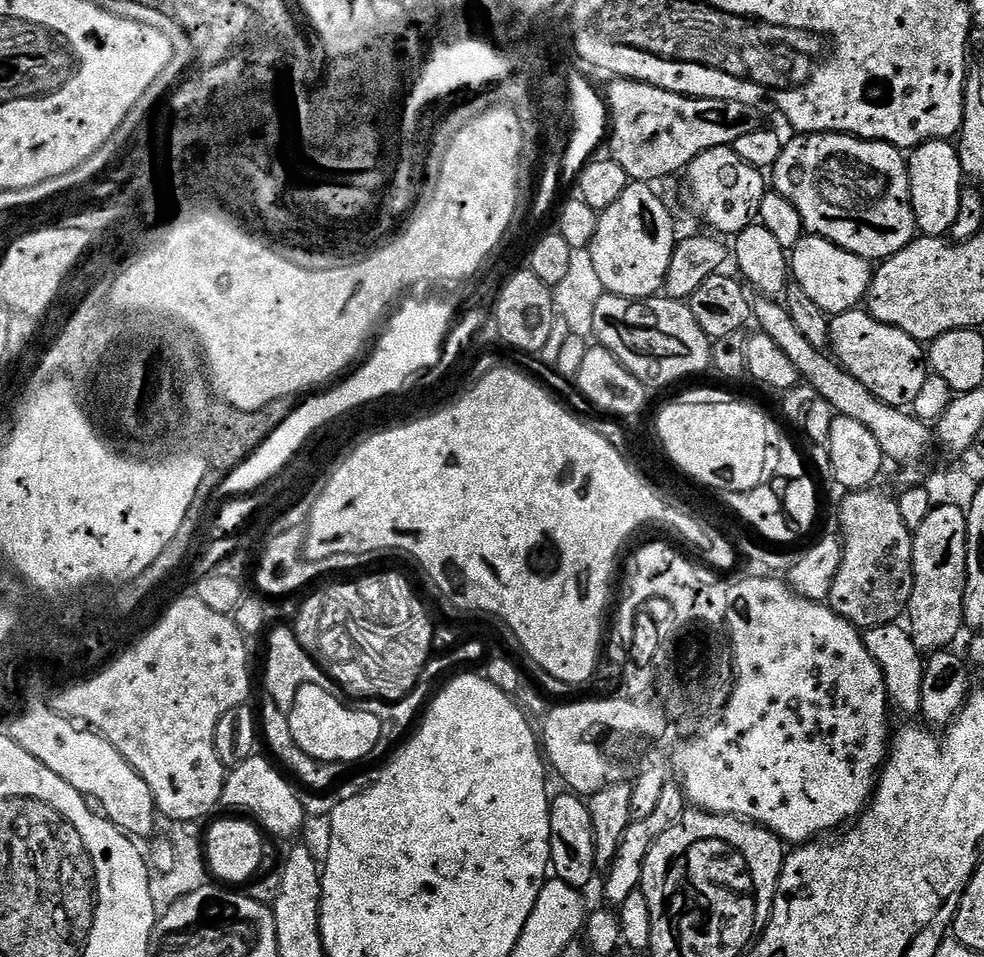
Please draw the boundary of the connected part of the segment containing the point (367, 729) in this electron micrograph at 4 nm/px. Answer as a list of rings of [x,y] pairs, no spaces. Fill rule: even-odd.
[[[302,686],[294,698],[294,706],[286,715],[294,742],[298,742],[310,758],[324,764],[351,766],[355,760],[364,760],[375,748],[381,747],[380,723],[374,714],[362,714],[359,706],[347,708],[342,701],[340,696],[326,694],[326,690],[318,686]]]

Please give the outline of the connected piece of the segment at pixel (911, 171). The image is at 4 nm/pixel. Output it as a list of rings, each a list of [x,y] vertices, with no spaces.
[[[931,140],[911,149],[906,159],[910,198],[919,235],[947,237],[954,226],[954,218],[958,218],[960,199],[966,187],[966,177],[960,165],[957,145],[946,140]]]

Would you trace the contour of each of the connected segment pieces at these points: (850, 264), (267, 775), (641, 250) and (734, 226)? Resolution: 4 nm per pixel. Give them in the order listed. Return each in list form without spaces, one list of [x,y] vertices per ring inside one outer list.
[[[806,234],[790,250],[790,276],[795,284],[802,286],[806,290],[806,295],[823,312],[829,314],[839,314],[841,312],[850,312],[859,309],[865,303],[868,295],[868,288],[872,285],[873,265],[867,260],[858,258],[858,254],[850,254],[842,250],[834,242],[830,242],[821,236]]]
[[[253,754],[248,760],[231,769],[224,781],[220,804],[249,812],[244,814],[251,817],[269,837],[292,836],[295,832],[297,835],[303,829],[306,819],[303,802],[298,792],[288,785],[289,777],[271,759],[268,760],[263,760],[260,754]]]
[[[632,182],[626,190],[622,190],[622,198],[614,202],[606,211],[599,213],[600,221],[594,230],[594,238],[590,245],[595,272],[599,275],[605,293],[614,296],[625,296],[633,302],[644,302],[657,295],[664,287],[664,279],[670,270],[670,258],[678,243],[676,224],[664,205],[664,200],[655,192],[648,182]]]
[[[731,146],[698,154],[698,158],[688,163],[682,179],[688,187],[693,210],[712,227],[709,229],[713,233],[724,238],[734,238],[751,224],[757,223],[766,191],[765,173],[742,162],[742,158],[738,158]]]

